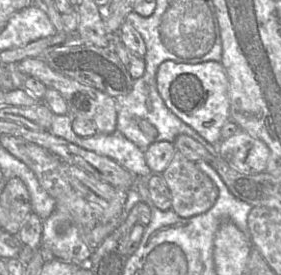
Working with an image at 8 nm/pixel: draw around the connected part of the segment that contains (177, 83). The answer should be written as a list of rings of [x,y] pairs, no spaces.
[[[162,62],[156,73],[157,90],[166,106],[208,143],[221,141],[221,129],[230,120],[229,85],[220,62],[196,64]]]

